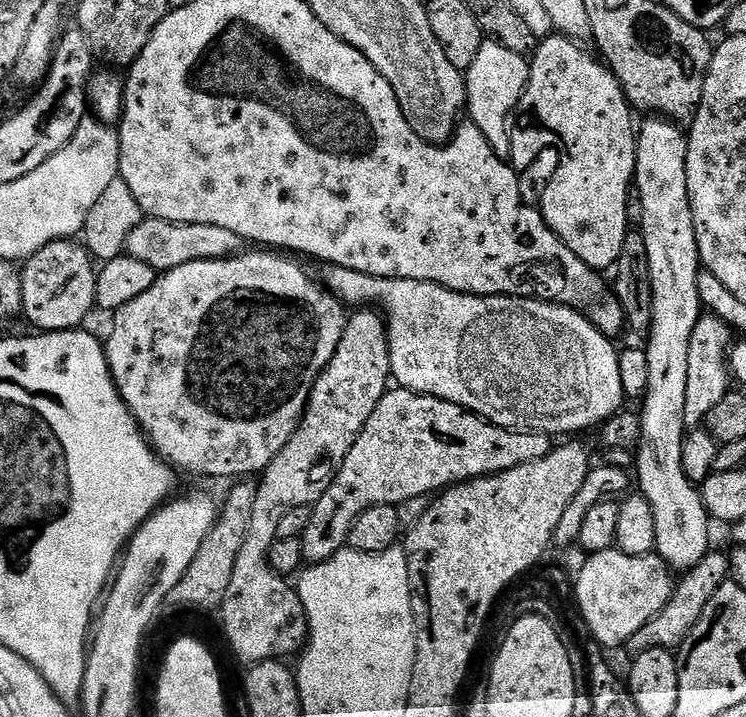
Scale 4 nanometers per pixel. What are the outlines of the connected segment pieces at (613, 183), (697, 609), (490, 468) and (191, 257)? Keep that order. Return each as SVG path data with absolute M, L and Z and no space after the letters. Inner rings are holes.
M553 34L543 37L537 43L535 52L530 56L530 67L528 70L528 85L524 91L524 97L520 99L520 107L518 115L515 117L514 123L511 125L512 133L512 155L510 163L513 168L523 170L532 164L532 160L536 160L543 154L547 148L552 148L555 144L560 144L560 165L556 168L556 173L552 176L552 181L544 188L544 193L540 196L540 204L538 203L538 211L543 216L545 222L550 226L550 230L557 236L568 249L578 258L582 258L582 262L586 262L586 266L597 270L611 269L618 262L618 254L622 254L622 242L626 242L630 231L630 217L628 214L628 193L633 191L634 181L636 179L636 138L638 135L637 121L632 121L634 117L634 109L628 103L626 94L622 90L622 86L618 78L612 73L612 69L607 63L591 47L585 46L579 40L572 40L569 36L561 36Z
M709 550L706 558L702 558L702 562L698 566L694 566L676 580L676 589L672 591L670 602L666 602L666 606L660 613L654 618L650 618L650 622L646 622L646 626L642 626L642 630L638 630L638 634L634 634L634 638L628 640L627 651L630 650L629 653L635 654L655 648L679 649L684 639L690 634L690 630L694 630L698 618L702 618L702 610L706 610L710 598L714 598L714 594L718 594L718 586L729 583L729 580L729 553Z
M393 387L384 393L374 414L370 414L370 422L366 422L358 442L354 442L350 454L346 454L326 494L322 494L322 498L318 498L318 502L311 505L310 526L306 526L303 536L299 539L304 551L304 559L308 564L321 564L334 558L334 554L345 551L354 522L363 512L370 510L370 506L379 504L399 506L416 502L424 498L420 496L426 495L427 492L436 494L445 488L451 488L454 484L462 484L466 480L491 476L494 472L505 472L514 466L522 466L526 462L546 458L546 454L554 447L552 440L551 435L543 432L529 432L491 424L488 420L475 416L473 412L467 412L454 402L424 396L408 388Z
M145 218L132 231L128 239L127 255L138 258L138 262L146 262L146 266L163 274L178 266L186 266L199 260L224 260L227 256L235 256L241 251L242 241L234 230L226 230L223 226L206 226L205 224L179 224Z

